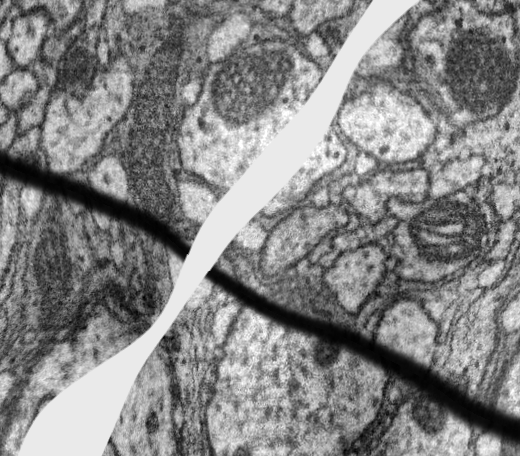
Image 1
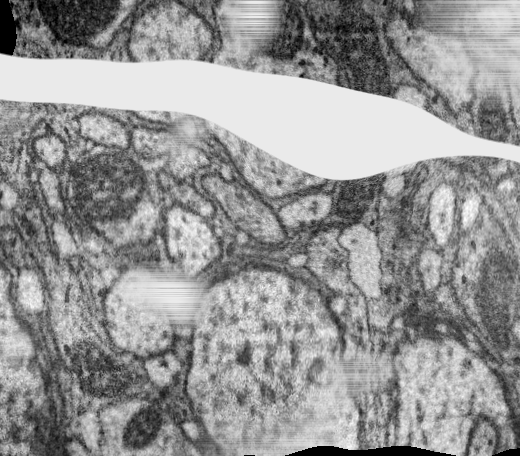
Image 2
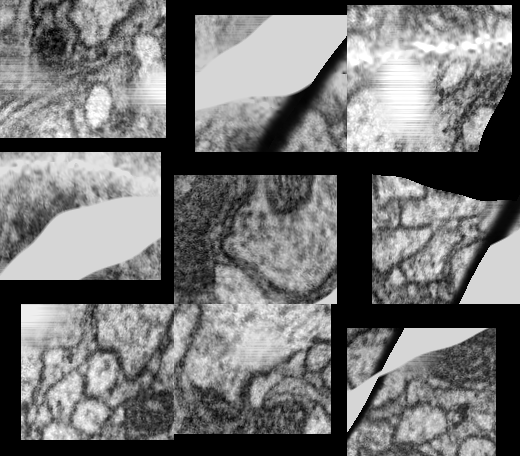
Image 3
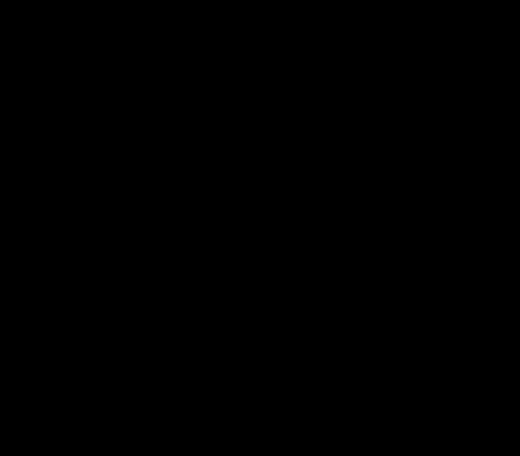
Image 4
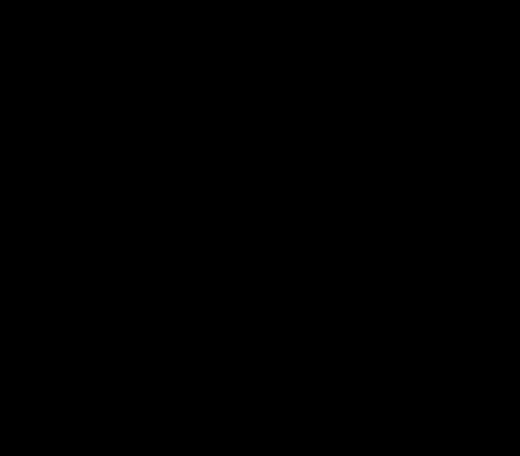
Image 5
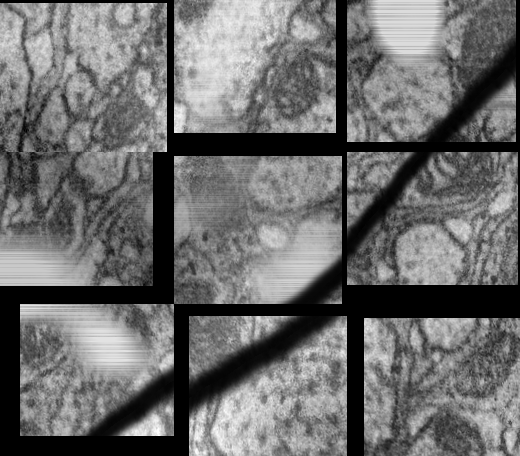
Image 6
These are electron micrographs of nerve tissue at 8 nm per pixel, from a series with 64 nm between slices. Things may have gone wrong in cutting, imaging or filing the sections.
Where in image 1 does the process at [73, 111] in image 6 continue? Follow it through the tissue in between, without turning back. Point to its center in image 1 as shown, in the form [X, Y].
[29, 31]

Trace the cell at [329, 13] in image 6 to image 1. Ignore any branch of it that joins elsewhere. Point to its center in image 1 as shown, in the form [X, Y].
[307, 15]

